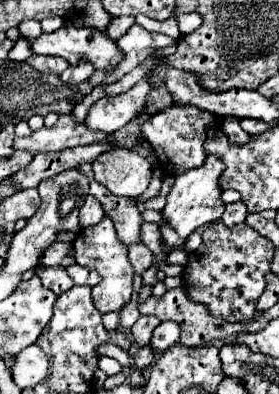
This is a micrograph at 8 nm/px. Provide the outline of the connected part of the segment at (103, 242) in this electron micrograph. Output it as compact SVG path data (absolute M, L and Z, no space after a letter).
M103 217L101 223L95 227L87 227L77 233L75 241L75 259L79 265L91 265L93 269L99 269L103 281L93 287L93 305L99 313L109 311L121 311L123 305L127 305L133 297L133 265L127 257L127 245L123 245L115 233L115 227L111 225L109 217Z

